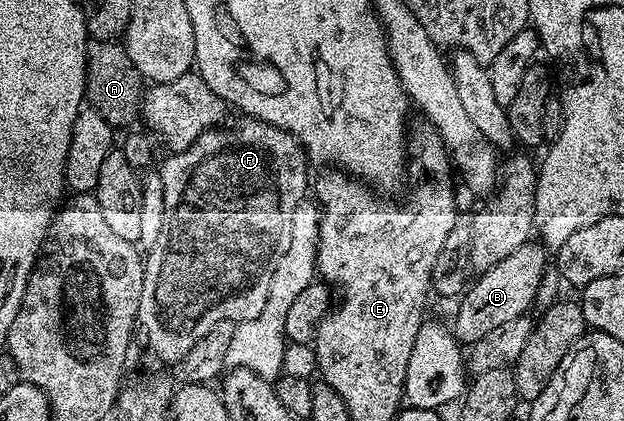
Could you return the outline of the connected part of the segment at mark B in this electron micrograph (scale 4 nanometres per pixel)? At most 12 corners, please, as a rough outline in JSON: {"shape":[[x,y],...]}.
{"shape":[[529,243],[459,298],[454,336],[474,343],[533,308],[550,265]]}

